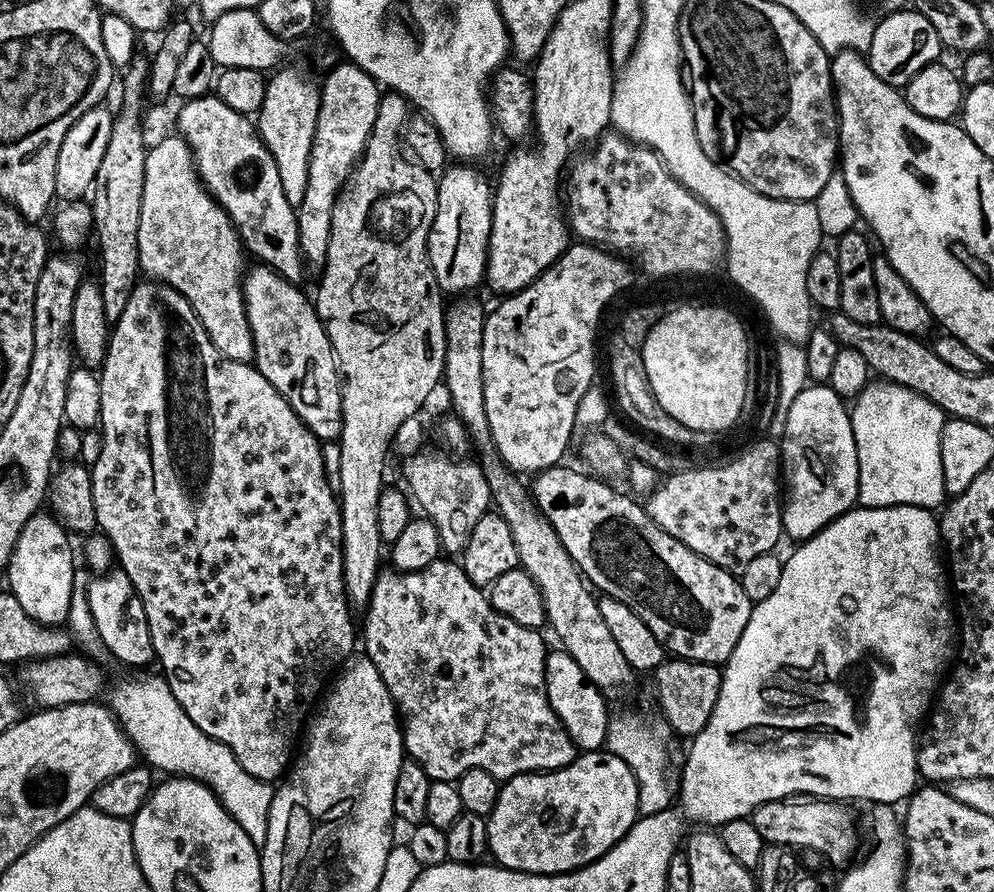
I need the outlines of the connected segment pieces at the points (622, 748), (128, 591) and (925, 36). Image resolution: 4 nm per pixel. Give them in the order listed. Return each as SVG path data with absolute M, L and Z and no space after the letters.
M624 712L608 725L607 751L622 758L636 776L640 816L658 814L673 803L674 780L668 777L668 736L670 729L663 719L651 720L640 712Z
M109 570L97 575L96 580L87 581L90 612L94 614L94 626L100 636L103 651L109 652L116 660L129 664L132 668L140 668L143 664L152 664L152 643L150 642L150 626L146 622L146 610L142 606L142 598L134 590L130 578L125 572Z
M892 10L889 16L875 21L872 29L872 41L866 53L869 66L892 88L903 89L905 84L928 64L935 64L941 59L942 45L934 26L927 18L915 10Z

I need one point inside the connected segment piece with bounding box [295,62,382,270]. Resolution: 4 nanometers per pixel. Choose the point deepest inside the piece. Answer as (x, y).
(349, 98)

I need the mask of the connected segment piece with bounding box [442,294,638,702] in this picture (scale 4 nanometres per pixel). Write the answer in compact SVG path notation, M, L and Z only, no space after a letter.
M468 294L461 295L453 304L447 305L444 313L446 330L446 358L444 359L443 387L448 387L448 396L452 399L451 410L468 434L469 441L480 451L479 463L486 474L486 482L492 491L492 504L498 509L498 515L510 526L514 534L514 546L518 546L519 567L534 578L542 594L546 610L546 624L560 639L559 647L582 666L586 678L594 685L604 699L609 702L620 700L638 680L632 671L630 662L626 662L621 647L614 642L606 621L599 609L599 599L594 595L580 567L566 554L566 546L550 526L550 522L536 507L529 489L521 477L505 464L498 454L494 438L490 434L490 422L486 422L486 398L482 386L482 330L486 308L483 308Z

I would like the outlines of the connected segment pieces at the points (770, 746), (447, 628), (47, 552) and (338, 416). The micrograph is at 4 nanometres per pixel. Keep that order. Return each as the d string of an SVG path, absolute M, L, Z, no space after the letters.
M853 506L837 520L830 521L818 534L797 543L793 548L796 549L783 561L778 586L768 598L753 603L750 622L746 622L746 630L742 630L742 638L738 638L734 654L730 654L728 663L723 665L722 686L718 702L714 702L710 722L706 722L704 729L691 737L689 744L692 745L684 760L684 773L680 780L678 776L678 804L680 800L681 814L693 820L696 826L721 826L734 819L748 818L753 810L766 802L787 800L797 794L804 798L823 798L828 802L873 800L871 803L876 806L896 806L899 800L907 801L918 788L918 729L933 707L934 697L941 687L942 677L949 671L954 645L958 640L958 624L950 599L950 576L942 559L937 513L918 506Z
M438 558L422 570L381 570L363 613L362 648L378 666L402 721L404 751L434 780L455 780L466 770L481 768L503 782L530 772L565 768L578 755L576 743L566 734L548 701L541 633L518 626L514 618L498 614L481 585L470 582L463 567L452 558Z
M47 511L29 515L25 519L22 530L18 534L16 539L16 545L12 547L12 557L8 560L8 566L6 569L6 575L8 575L7 587L10 589L11 594L14 598L18 598L18 603L22 606L22 610L26 610L26 614L30 614L30 618L34 618L40 624L47 624L49 626L60 626L65 623L68 619L68 611L70 610L70 602L72 601L72 592L78 586L78 580L76 580L76 560L78 564L78 556L72 553L72 540L73 537L70 535L67 528L60 523L59 519L55 515L49 514Z
M266 264L249 267L242 277L246 318L252 335L252 360L254 366L290 402L294 414L316 435L317 440L339 441L342 430L342 398L340 397L340 374L336 371L336 356L330 346L330 338L316 313L315 303L304 297L304 292L293 281L282 278Z

